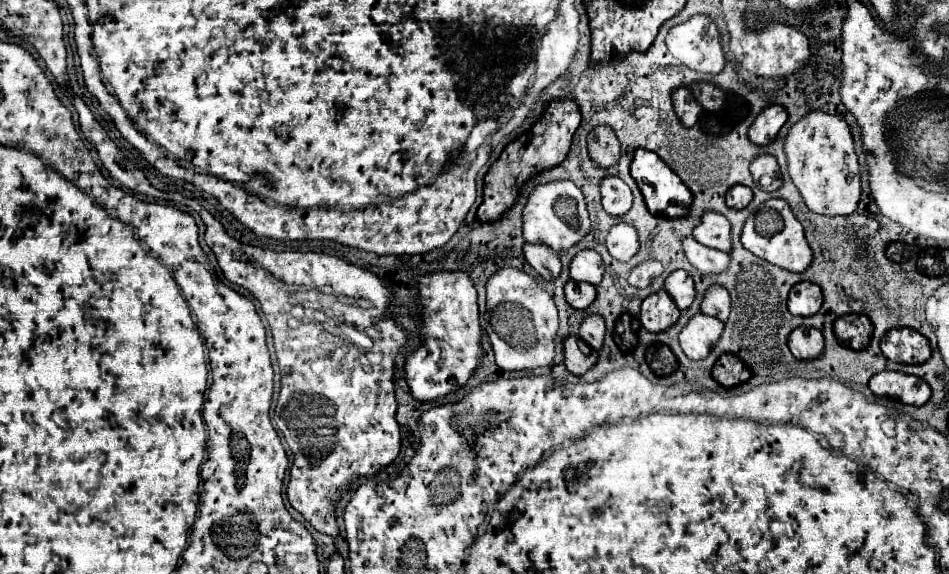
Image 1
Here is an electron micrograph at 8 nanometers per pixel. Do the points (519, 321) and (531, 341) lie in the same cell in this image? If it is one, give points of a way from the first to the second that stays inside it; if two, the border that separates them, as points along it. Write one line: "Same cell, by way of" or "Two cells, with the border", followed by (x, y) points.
Same cell, by way of (527, 331)

